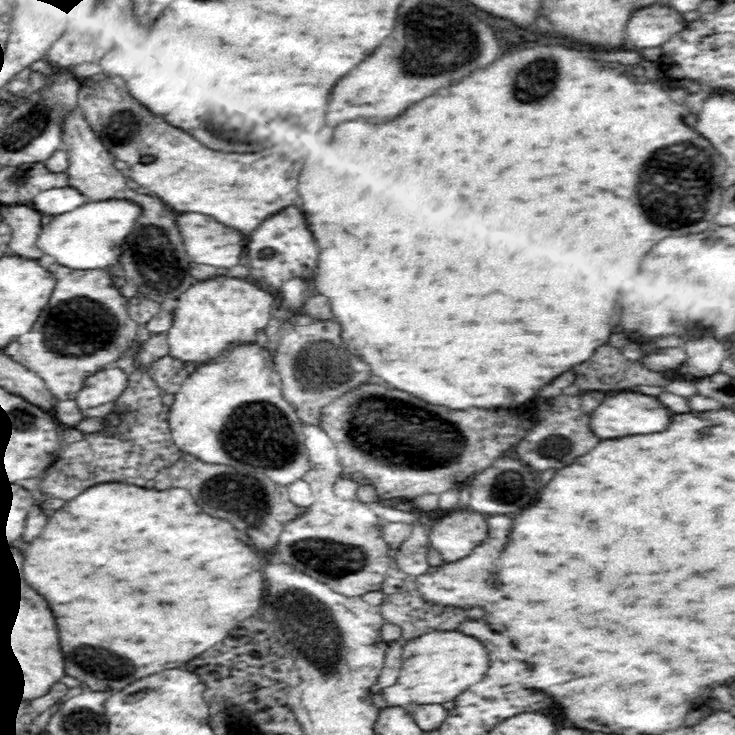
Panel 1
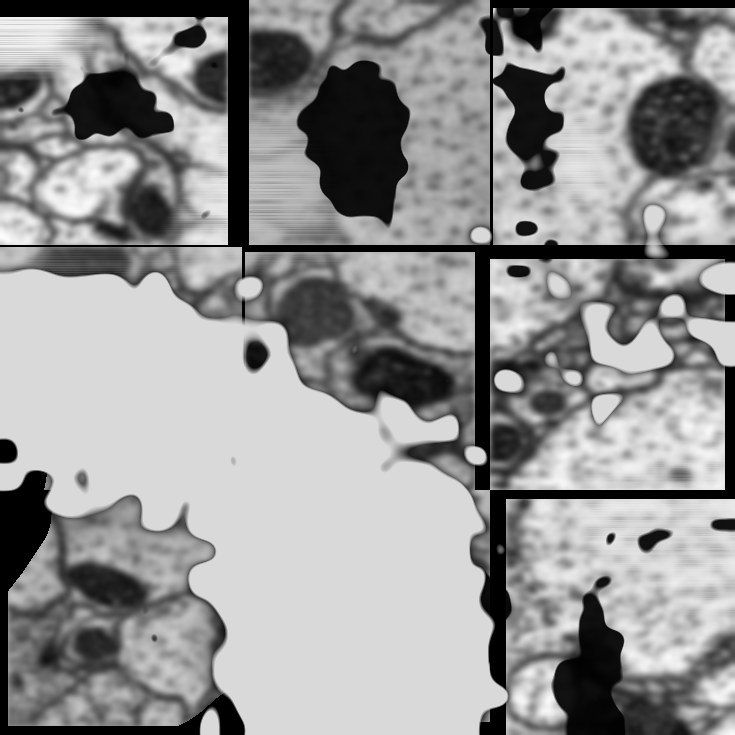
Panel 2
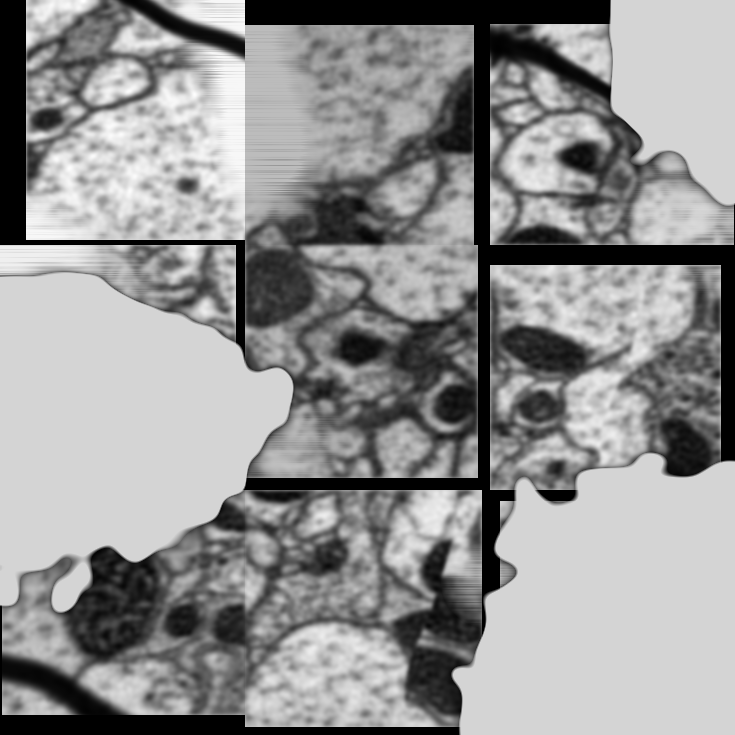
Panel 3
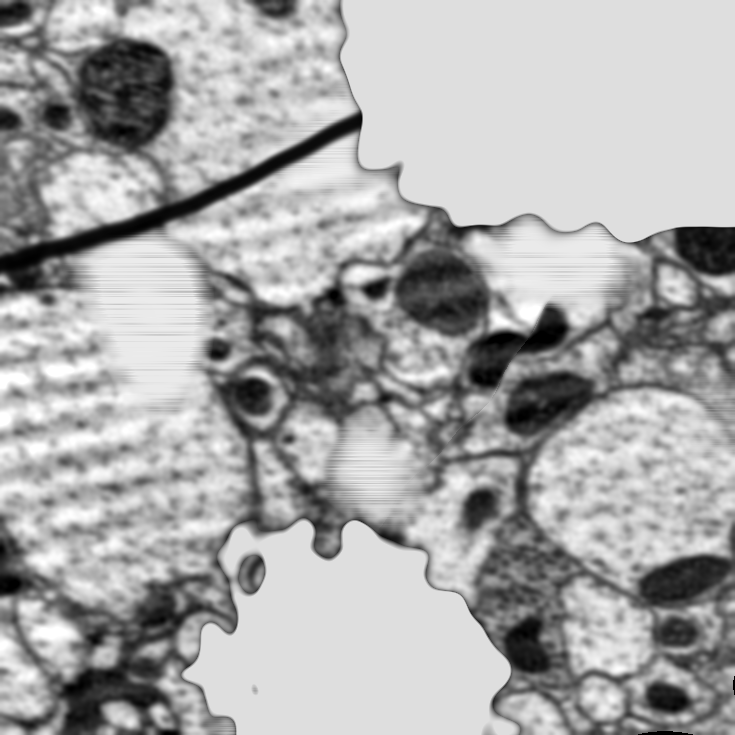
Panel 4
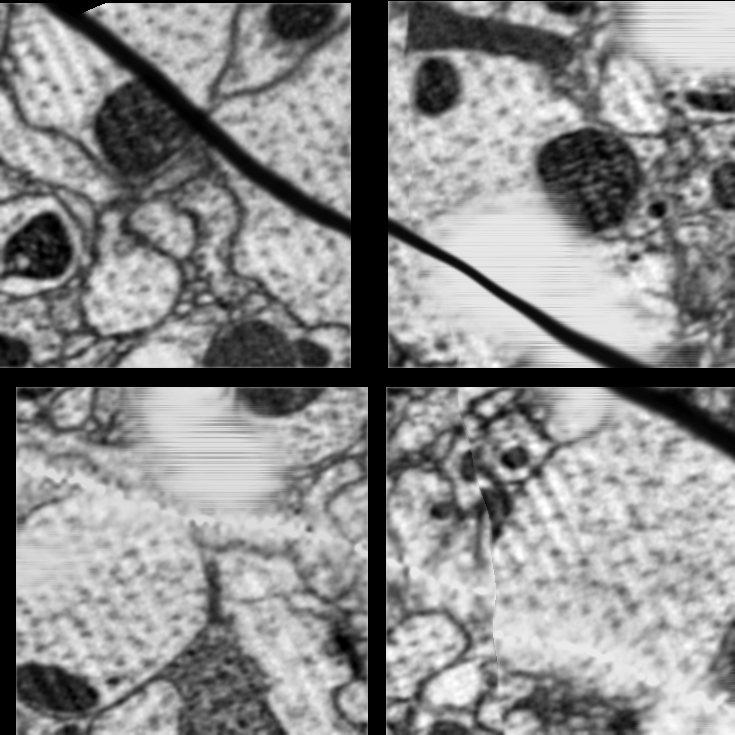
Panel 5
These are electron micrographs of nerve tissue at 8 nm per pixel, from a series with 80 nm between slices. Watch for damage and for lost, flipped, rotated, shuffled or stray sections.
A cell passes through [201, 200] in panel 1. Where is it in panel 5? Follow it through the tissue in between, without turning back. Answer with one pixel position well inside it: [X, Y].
[48, 157]

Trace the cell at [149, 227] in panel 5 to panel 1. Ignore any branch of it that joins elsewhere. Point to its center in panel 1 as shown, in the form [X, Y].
[205, 241]

